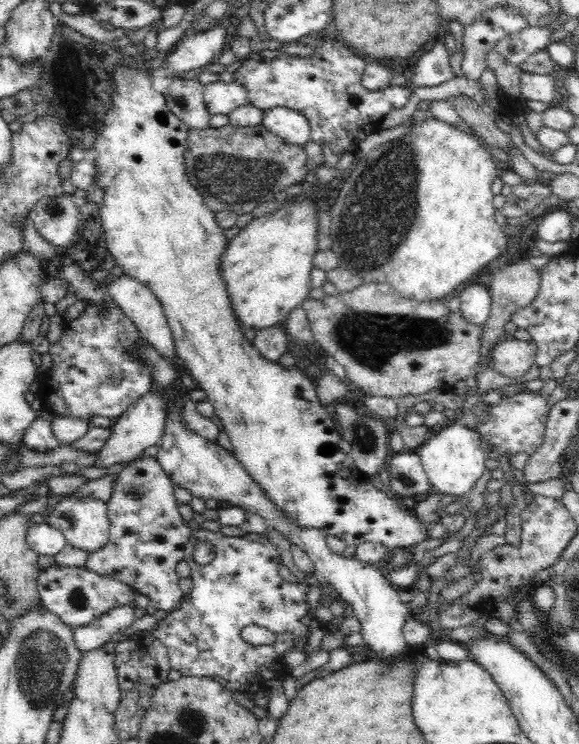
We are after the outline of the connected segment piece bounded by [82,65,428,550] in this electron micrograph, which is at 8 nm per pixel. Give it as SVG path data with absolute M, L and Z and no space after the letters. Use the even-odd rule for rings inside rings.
M138 66L132 68L118 67L114 70L115 82L114 92L112 93L111 107L108 109L104 124L98 132L92 148L84 150L82 156L88 160L93 160L97 170L97 186L104 188L103 202L100 204L100 214L102 220L102 230L108 244L108 250L124 275L130 276L138 280L141 284L148 286L152 293L156 295L158 301L162 303L164 315L168 320L168 325L172 330L173 339L175 342L175 351L178 361L182 362L182 367L188 369L192 374L192 378L196 381L196 387L206 393L206 400L212 403L215 414L220 418L223 424L224 434L229 436L232 443L232 453L243 464L243 467L248 471L248 474L257 481L257 483L267 492L273 504L283 512L284 516L291 518L296 525L300 527L310 527L314 529L322 529L328 536L336 536L340 540L344 540L346 544L354 544L359 547L363 542L381 542L386 548L405 548L412 544L417 544L423 540L427 540L427 524L413 514L408 512L399 501L394 500L383 490L380 490L372 483L372 479L368 478L355 465L354 459L348 453L344 453L340 449L340 435L336 425L326 408L320 403L316 386L308 376L298 367L286 368L280 365L279 361L272 362L266 360L258 350L252 340L248 340L244 334L244 327L240 325L240 321L236 319L236 313L232 309L232 301L228 295L228 285L224 283L222 274L222 260L226 248L228 248L229 240L222 233L223 228L216 222L215 212L204 202L202 195L194 188L194 185L188 180L186 171L184 170L184 159L182 152L186 144L186 134L188 127L178 120L172 111L166 107L164 95L155 89L152 89L150 77L153 74L151 71L144 71Z

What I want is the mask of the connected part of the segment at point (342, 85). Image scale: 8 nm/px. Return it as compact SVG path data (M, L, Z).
M332 33L324 36L324 44L316 50L312 58L299 58L297 56L275 58L270 63L256 62L245 59L243 65L234 73L233 78L245 86L248 93L248 103L253 104L260 110L270 110L275 106L287 106L301 112L310 123L311 139L318 144L328 142L330 150L336 156L342 157L345 153L353 153L358 148L366 136L376 133L380 128L382 118L390 112L402 108L411 98L415 88L421 86L436 86L456 78L459 74L455 73L450 65L450 59L454 52L450 52L444 40L435 40L436 45L432 50L426 52L424 56L416 62L412 76L405 85L389 85L380 91L368 92L360 85L360 76L367 65L360 59L353 50L345 47L340 41L336 40Z

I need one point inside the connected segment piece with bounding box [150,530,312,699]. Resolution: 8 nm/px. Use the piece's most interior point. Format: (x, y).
(240, 586)

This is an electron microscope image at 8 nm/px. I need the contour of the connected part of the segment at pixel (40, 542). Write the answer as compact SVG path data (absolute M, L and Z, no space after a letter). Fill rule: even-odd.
M42 520L36 521L30 528L26 540L40 556L57 555L67 545L64 534Z

